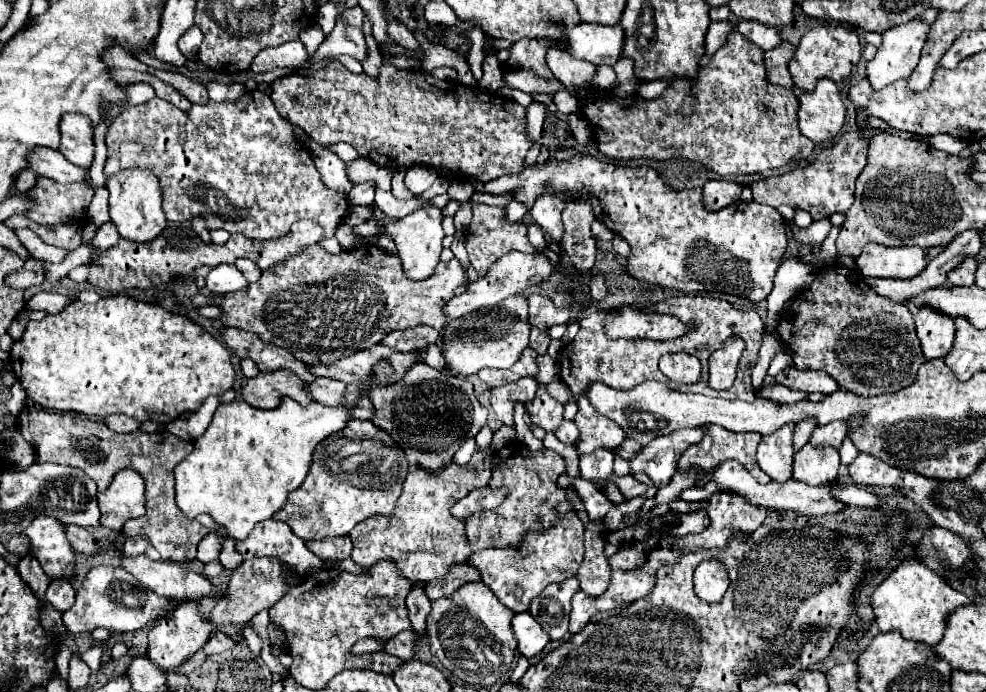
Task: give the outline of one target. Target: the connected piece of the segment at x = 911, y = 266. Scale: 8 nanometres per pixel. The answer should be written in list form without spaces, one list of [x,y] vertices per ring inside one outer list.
[[[867,244],[857,258],[857,270],[873,278],[913,278],[927,266],[925,250],[919,246],[887,248],[881,244]]]

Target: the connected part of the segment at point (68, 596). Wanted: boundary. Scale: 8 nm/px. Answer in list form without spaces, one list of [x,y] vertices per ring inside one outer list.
[[[54,580],[49,585],[49,590],[45,594],[45,600],[59,612],[65,612],[73,606],[76,591],[72,584],[66,580]]]

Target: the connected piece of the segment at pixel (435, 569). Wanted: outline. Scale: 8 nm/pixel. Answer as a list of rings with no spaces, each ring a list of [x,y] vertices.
[[[487,448],[475,452],[467,466],[449,464],[439,472],[427,472],[423,468],[409,472],[397,508],[389,516],[371,516],[353,528],[349,534],[353,542],[351,558],[365,568],[371,568],[377,560],[393,560],[401,576],[411,584],[441,578],[453,564],[465,564],[471,556],[465,522],[453,518],[449,510],[471,490],[489,484],[491,460],[493,454]]]

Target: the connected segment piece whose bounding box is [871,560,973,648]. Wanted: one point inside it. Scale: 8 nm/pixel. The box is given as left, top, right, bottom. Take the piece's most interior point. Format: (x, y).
(914, 600)

